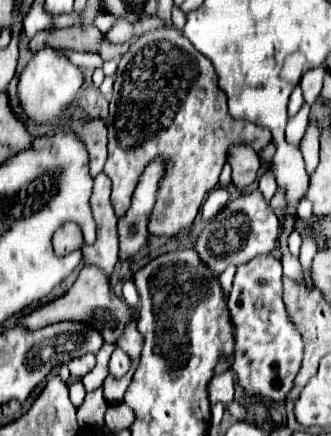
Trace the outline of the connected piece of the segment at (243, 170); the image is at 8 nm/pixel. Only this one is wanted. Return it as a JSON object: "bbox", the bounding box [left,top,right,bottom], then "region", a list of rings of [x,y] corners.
{"bbox":[229,146,261,190],"region":[[[233,146],[233,150],[229,152],[229,162],[231,162],[231,168],[233,168],[233,182],[231,184],[237,190],[251,186],[253,180],[257,178],[259,168],[261,168],[261,160],[253,152],[253,148]]]}

